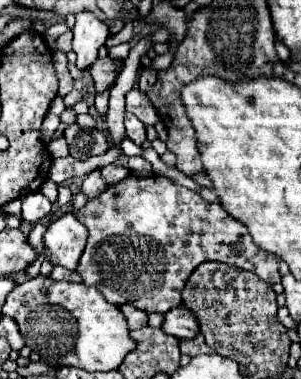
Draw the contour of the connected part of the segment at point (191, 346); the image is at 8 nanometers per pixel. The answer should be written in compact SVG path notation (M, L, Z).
M198 333L194 339L182 339L180 341L180 351L182 353L186 353L186 355L190 355L190 357L194 357L194 355L198 355L198 353L210 353L210 347L204 343L204 337Z

